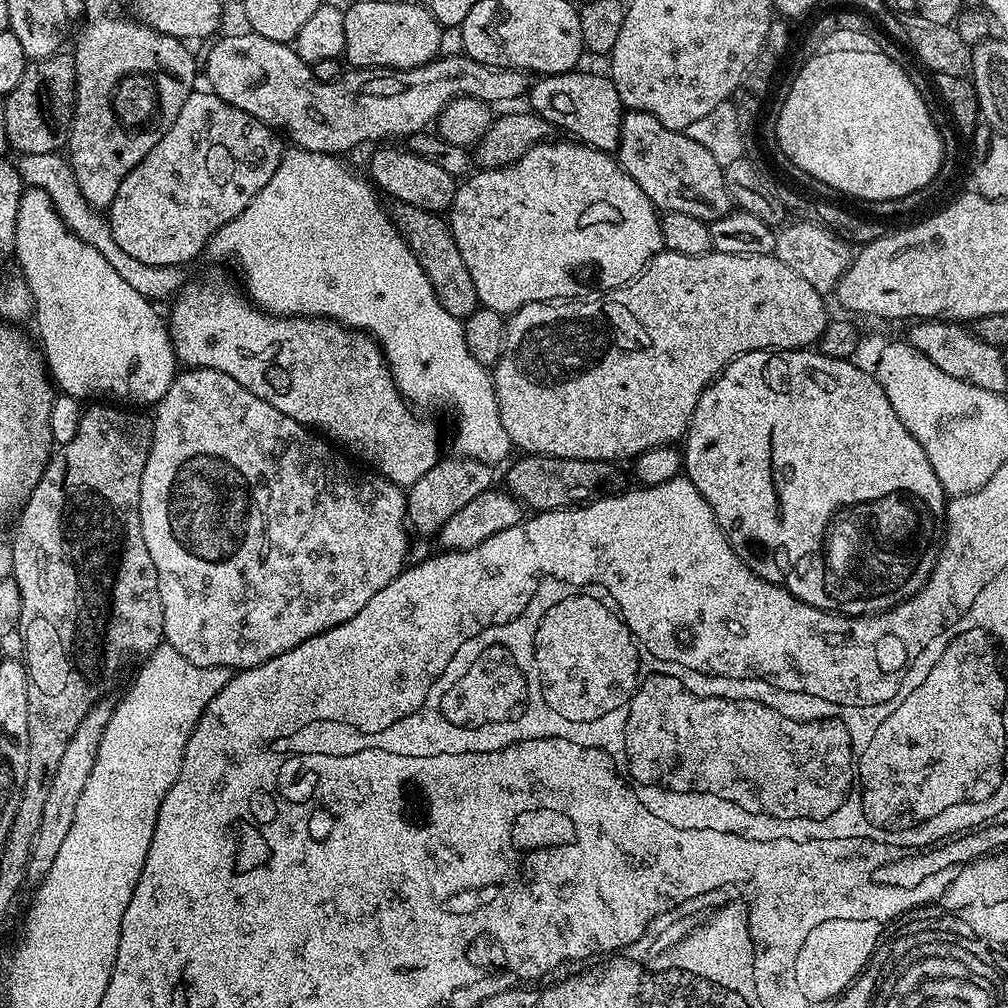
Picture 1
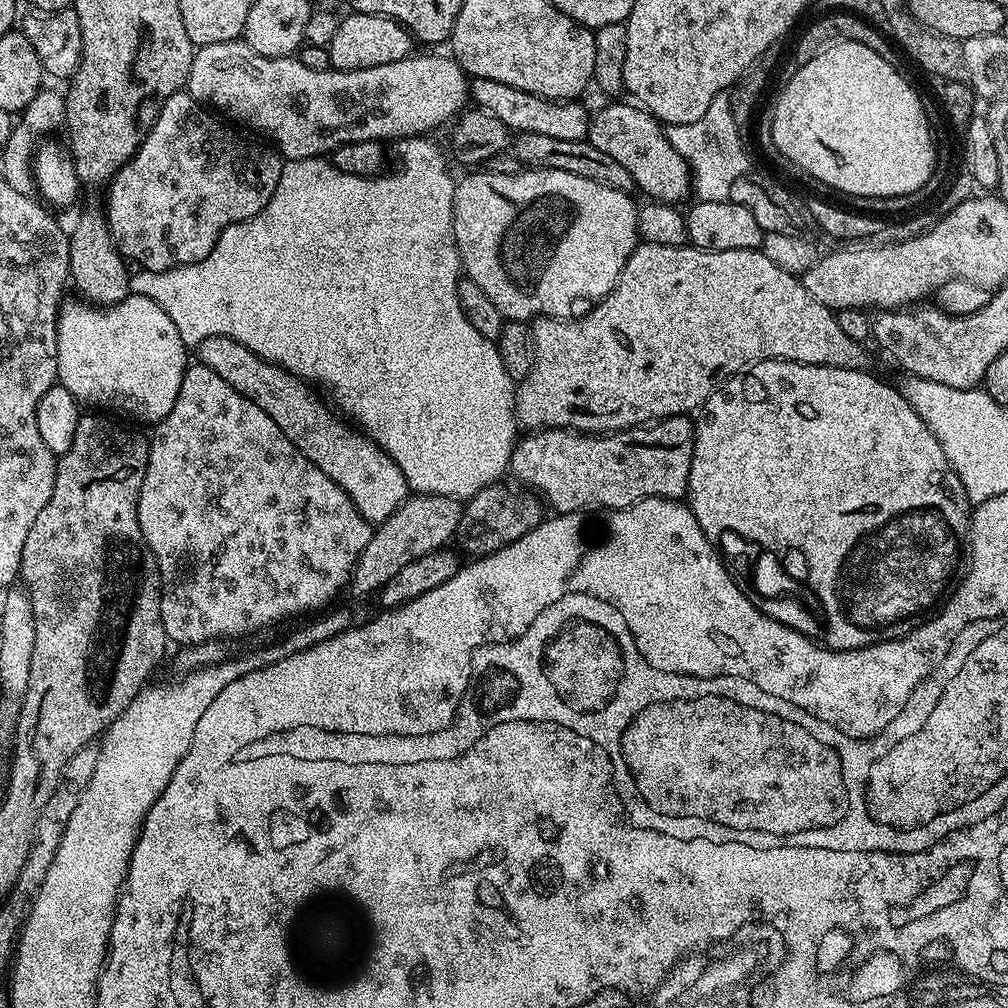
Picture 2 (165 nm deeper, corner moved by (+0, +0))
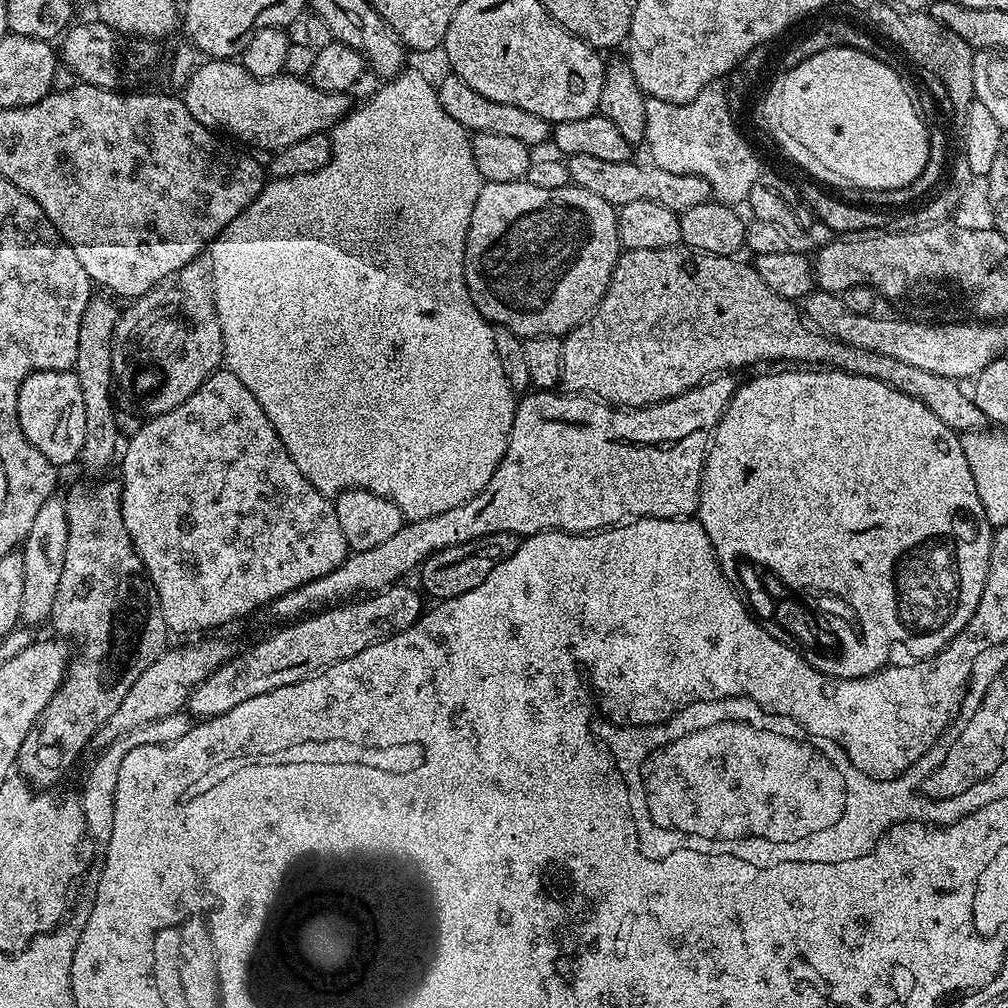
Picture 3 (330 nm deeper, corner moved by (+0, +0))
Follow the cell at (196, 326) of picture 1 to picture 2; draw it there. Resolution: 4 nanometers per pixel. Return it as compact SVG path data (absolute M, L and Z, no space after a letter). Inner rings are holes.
M225 336L206 338L198 346L198 352L200 352L199 363L214 370L214 374L218 374L218 378L222 378L222 382L230 382L230 386L234 386L234 390L238 390L238 394L250 398L250 402L254 402L254 406L266 410L266 414L270 414L270 418L274 418L274 422L278 422L278 430L282 430L282 434L286 434L286 438L290 438L290 442L294 442L294 446L298 446L298 450L302 450L302 454L306 454L306 458L310 458L310 462L314 462L314 466L318 466L318 470L322 470L322 474L326 474L326 478L330 478L334 482L338 482L338 486L342 486L344 493L354 502L358 514L362 514L362 518L366 518L369 524L380 525L408 499L410 496L408 483L402 470L394 462L394 458L390 458L390 454L383 452L369 436L364 435L359 427L353 426L347 419L341 418L327 403L324 405L311 392L313 389L299 376L287 372L277 364L266 362L234 338Z

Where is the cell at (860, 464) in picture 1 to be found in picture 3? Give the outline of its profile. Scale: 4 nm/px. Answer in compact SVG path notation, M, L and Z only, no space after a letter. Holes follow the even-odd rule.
M843 370L796 371L800 372L768 372L745 384L743 381L712 433L700 479L696 516L714 546L716 561L754 619L783 644L804 654L813 652L816 656L809 655L807 662L822 674L843 680L869 676L893 659L895 644L904 644L912 658L937 656L968 625L970 618L974 618L974 610L978 610L978 602L982 602L994 535L986 510L982 510L982 498L978 498L978 486L974 486L974 474L970 474L970 462L966 462L961 437L922 402L880 380Z

